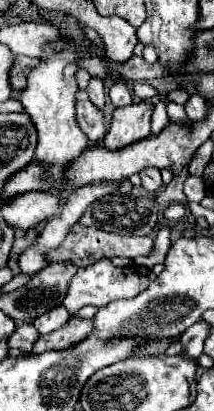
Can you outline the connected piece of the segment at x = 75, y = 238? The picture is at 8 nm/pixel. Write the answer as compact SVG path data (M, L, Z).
M73 225L71 233L67 233L63 245L47 257L47 263L59 261L75 261L75 265L85 267L93 265L103 257L137 257L147 255L153 247L153 237L137 237L137 235L117 235L107 233L97 227Z

